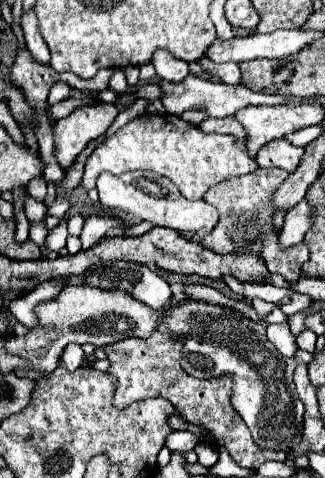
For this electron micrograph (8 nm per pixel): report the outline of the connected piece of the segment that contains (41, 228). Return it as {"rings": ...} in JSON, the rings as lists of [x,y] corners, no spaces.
{"rings":[[[34,224],[30,228],[30,240],[36,240],[36,244],[42,248],[42,255],[48,254],[48,248],[46,248],[46,236],[48,236],[48,230],[44,224]]]}

